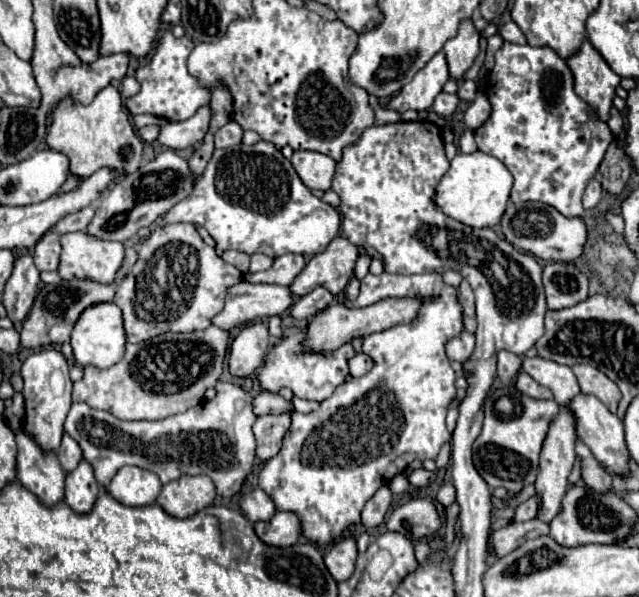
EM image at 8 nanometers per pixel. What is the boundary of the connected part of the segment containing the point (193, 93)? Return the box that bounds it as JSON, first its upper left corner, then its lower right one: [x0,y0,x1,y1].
[127,31,211,121]

